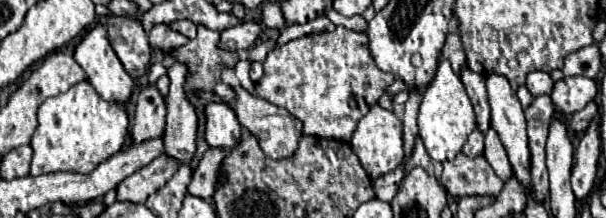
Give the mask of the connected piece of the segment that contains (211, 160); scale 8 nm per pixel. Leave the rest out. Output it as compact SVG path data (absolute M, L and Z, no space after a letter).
M209 148L205 152L205 156L199 162L199 168L193 172L193 180L187 188L187 192L191 196L213 202L213 192L215 192L217 180L219 180L219 166L227 154L229 154L229 150L215 150L215 148Z

